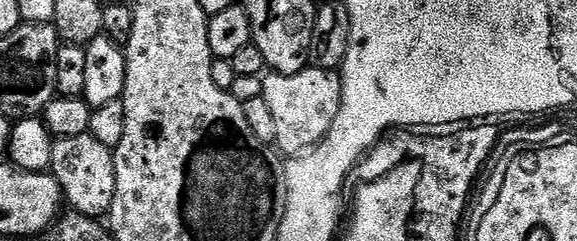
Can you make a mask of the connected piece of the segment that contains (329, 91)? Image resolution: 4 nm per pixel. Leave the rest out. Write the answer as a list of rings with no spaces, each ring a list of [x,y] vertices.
[[[313,66],[287,76],[276,72],[263,79],[262,97],[274,116],[277,151],[286,158],[301,156],[332,130],[332,122],[336,122],[342,105],[342,77],[337,71]]]

